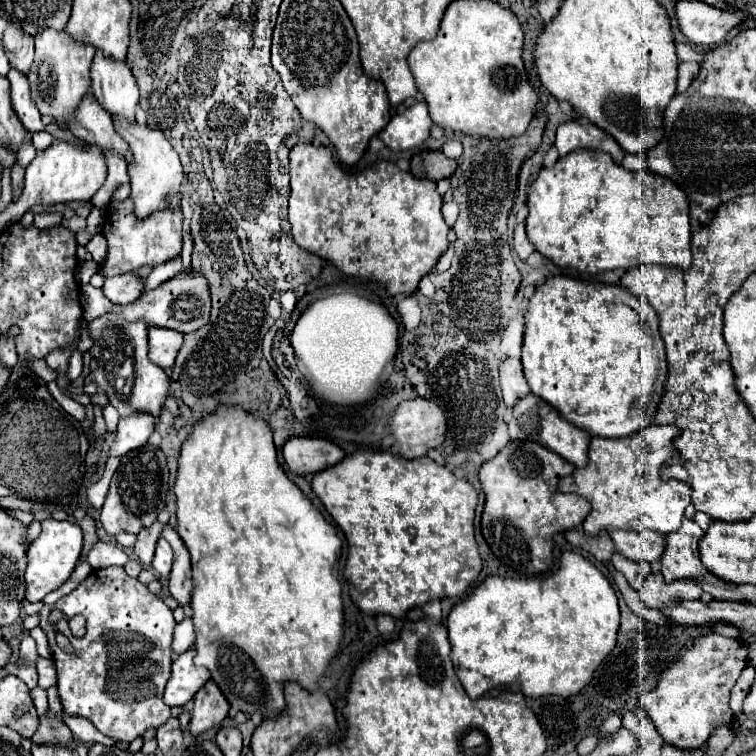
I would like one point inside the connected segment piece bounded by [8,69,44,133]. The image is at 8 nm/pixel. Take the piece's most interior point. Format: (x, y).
(29, 116)

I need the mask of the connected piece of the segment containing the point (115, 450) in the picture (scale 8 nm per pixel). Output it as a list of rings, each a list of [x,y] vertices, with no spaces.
[[[136,413],[120,421],[116,429],[116,439],[108,449],[108,457],[122,457],[132,449],[146,445],[150,433],[154,431],[154,419],[146,413]]]

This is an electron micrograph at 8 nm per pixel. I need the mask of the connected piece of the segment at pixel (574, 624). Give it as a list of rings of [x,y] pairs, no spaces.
[[[572,551],[562,555],[560,569],[550,577],[488,577],[472,591],[472,595],[454,605],[446,621],[452,643],[454,671],[470,699],[480,699],[496,687],[520,691],[524,697],[532,699],[550,695],[578,695],[592,681],[594,671],[604,661],[604,657],[614,649],[618,625],[620,611],[612,585],[596,569],[596,565]]]

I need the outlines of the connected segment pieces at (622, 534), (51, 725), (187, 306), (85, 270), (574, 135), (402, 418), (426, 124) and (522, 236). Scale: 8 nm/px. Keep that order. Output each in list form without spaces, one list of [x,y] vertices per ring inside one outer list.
[[[612,529],[610,537],[616,545],[616,551],[632,561],[646,561],[646,563],[660,561],[666,549],[666,537],[662,533],[654,533],[648,529],[642,531]]]
[[[46,715],[40,719],[40,725],[32,737],[32,743],[34,745],[66,745],[66,747],[72,747],[72,733],[70,729],[56,721],[52,715]]]
[[[194,273],[186,275],[176,275],[174,279],[162,283],[158,289],[142,293],[138,301],[118,307],[118,313],[124,317],[124,321],[144,321],[148,327],[164,327],[164,329],[174,329],[180,333],[190,333],[206,325],[210,317],[210,293],[206,279]]]
[[[92,261],[82,262],[76,270],[76,280],[81,286],[89,284],[91,277],[98,272],[98,264]]]
[[[578,121],[562,123],[556,131],[556,143],[554,145],[556,145],[560,157],[564,157],[568,153],[574,153],[578,149],[594,149],[594,151],[608,153],[620,165],[624,155],[626,155],[618,147],[618,143],[610,135],[606,135],[602,129],[598,129],[592,123],[580,125]]]
[[[412,399],[412,401],[402,401],[396,411],[390,417],[390,433],[394,437],[396,445],[396,455],[402,459],[416,459],[426,455],[428,449],[438,447],[444,441],[446,433],[446,415],[442,407],[438,407],[434,401],[428,399]]]
[[[418,101],[402,115],[394,115],[390,123],[378,133],[378,137],[392,151],[406,151],[422,145],[430,137],[430,129],[432,119],[428,117],[428,105],[424,101]]]
[[[518,221],[516,229],[514,229],[514,249],[518,253],[520,259],[526,259],[532,251],[534,251],[534,245],[528,241],[526,237],[526,229],[524,229],[524,221]]]

